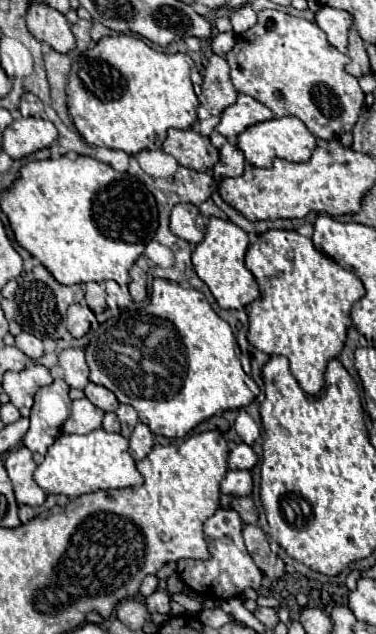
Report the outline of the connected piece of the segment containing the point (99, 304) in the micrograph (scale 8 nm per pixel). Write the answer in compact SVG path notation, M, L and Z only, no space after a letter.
M85 283L85 299L89 309L93 309L93 313L101 313L105 311L105 289L99 283Z

